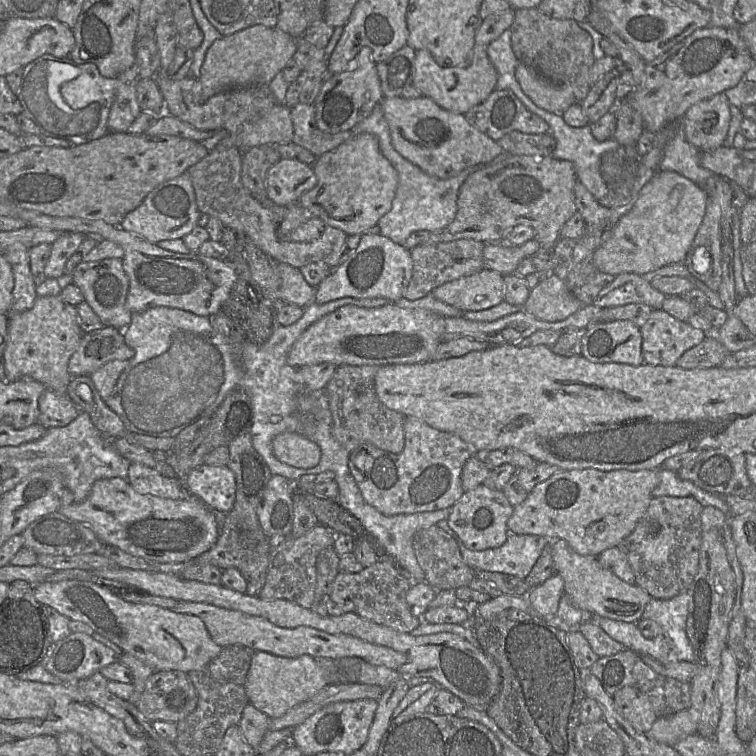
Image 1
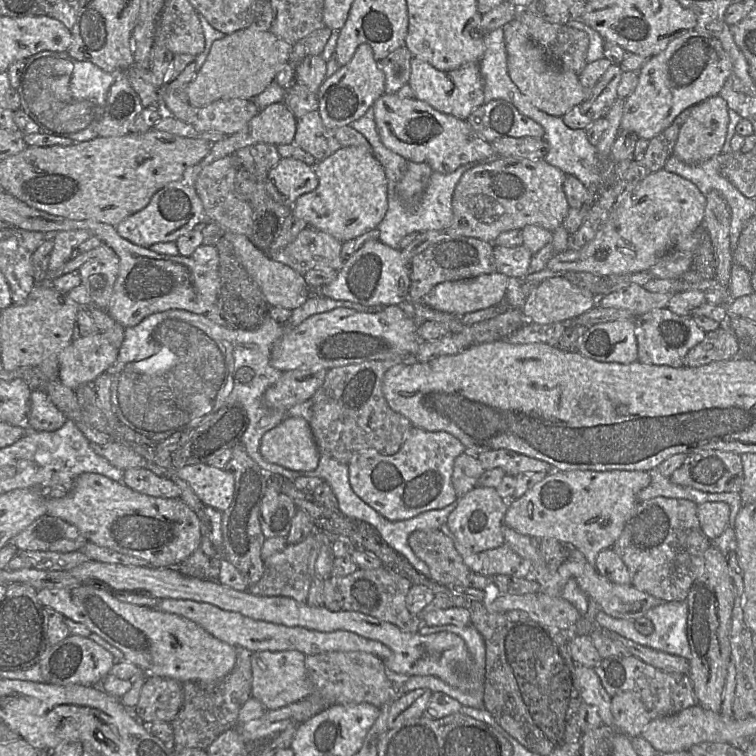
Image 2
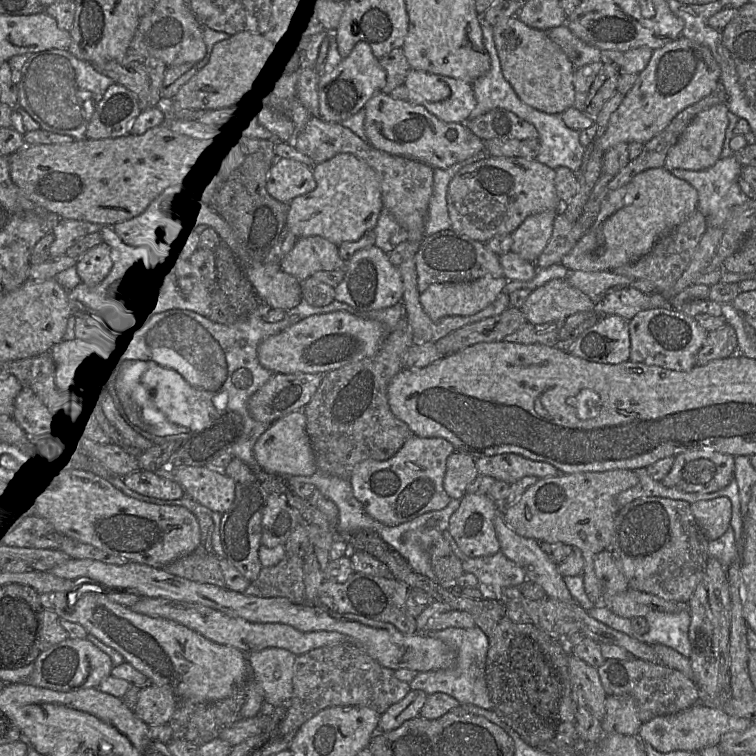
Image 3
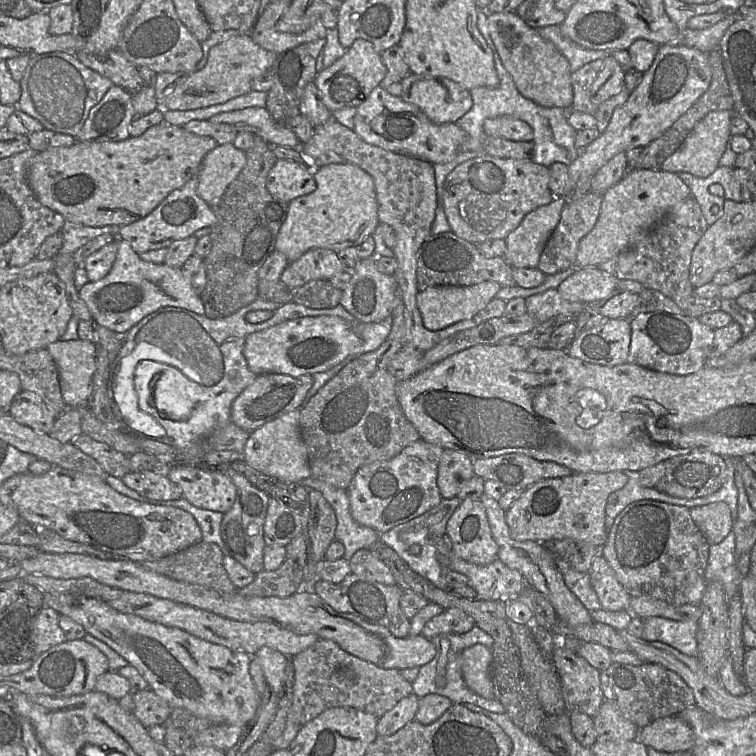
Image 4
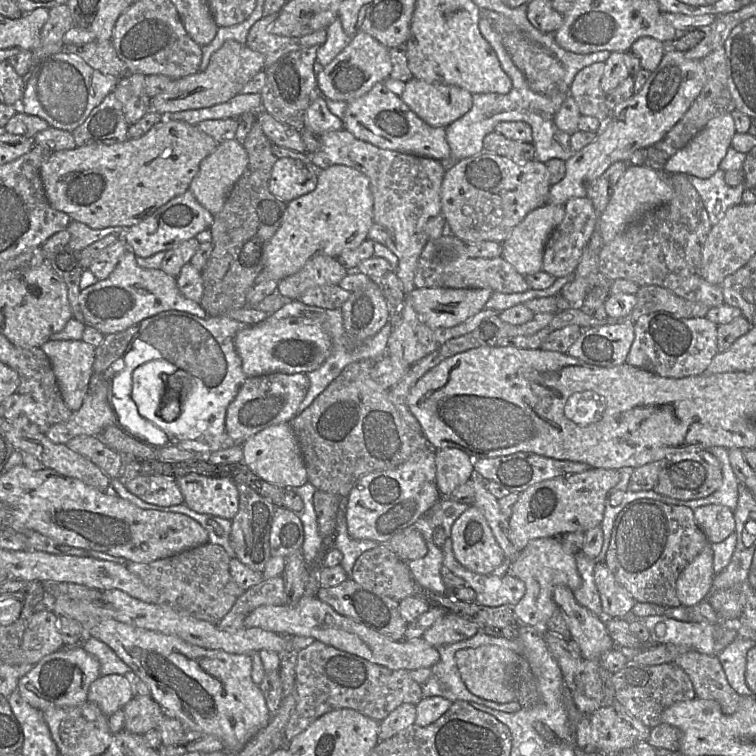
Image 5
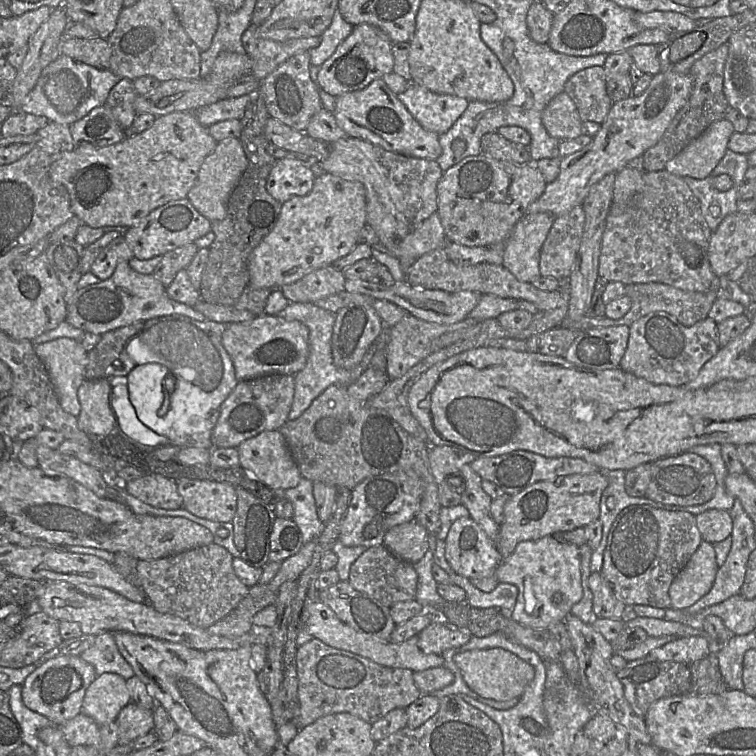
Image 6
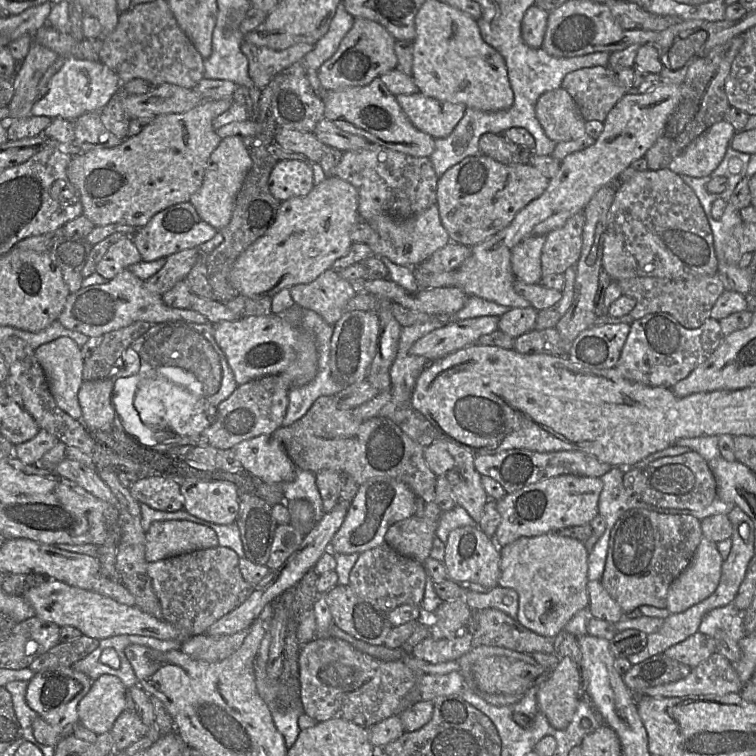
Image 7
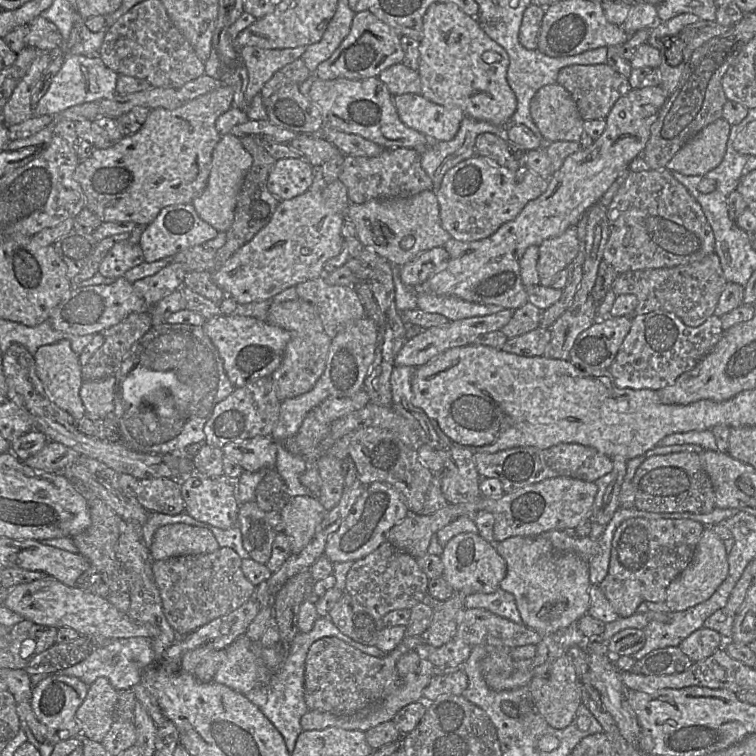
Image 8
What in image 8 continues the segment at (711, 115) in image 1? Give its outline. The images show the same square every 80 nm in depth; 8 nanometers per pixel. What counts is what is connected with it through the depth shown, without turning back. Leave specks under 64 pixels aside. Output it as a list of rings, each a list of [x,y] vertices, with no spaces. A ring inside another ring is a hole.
[[[723,118],[692,137],[668,162],[666,169],[683,175],[705,175],[723,160],[731,125]]]

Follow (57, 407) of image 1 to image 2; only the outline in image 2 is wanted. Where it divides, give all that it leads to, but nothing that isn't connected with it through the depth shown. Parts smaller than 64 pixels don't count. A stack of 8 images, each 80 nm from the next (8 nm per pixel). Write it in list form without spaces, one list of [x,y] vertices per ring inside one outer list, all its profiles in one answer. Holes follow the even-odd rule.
[[[34,389],[30,395],[29,431],[52,432],[61,428],[66,416],[52,403],[46,391]]]

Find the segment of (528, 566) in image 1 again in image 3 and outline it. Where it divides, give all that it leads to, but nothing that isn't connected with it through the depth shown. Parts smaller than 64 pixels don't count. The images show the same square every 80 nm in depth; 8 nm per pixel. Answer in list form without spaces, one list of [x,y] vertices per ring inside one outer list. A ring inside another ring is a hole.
[[[448,529],[442,534],[453,553],[460,559],[463,570],[474,574],[480,585],[492,591],[493,596],[494,592],[498,597],[499,590],[518,586],[526,580],[523,568],[508,559],[501,551],[492,556],[469,557],[459,549]]]

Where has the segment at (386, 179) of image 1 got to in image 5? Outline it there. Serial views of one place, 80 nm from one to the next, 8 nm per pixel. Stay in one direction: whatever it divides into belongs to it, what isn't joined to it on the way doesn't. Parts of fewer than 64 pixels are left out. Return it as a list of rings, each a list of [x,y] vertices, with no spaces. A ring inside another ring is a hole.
[[[333,165],[318,171],[316,188],[287,203],[283,221],[267,246],[262,271],[270,279],[280,281],[297,273],[309,259],[318,254],[337,258],[342,252],[357,248],[368,238],[369,229],[374,223],[369,178],[357,169],[345,165]]]

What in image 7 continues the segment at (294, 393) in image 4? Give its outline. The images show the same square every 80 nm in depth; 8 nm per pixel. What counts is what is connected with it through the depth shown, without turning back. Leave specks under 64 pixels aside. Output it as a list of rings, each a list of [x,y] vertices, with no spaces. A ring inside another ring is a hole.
[[[267,375],[238,385],[218,406],[217,418],[205,429],[207,443],[219,450],[231,449],[241,441],[273,434],[282,426],[288,407],[290,387],[281,375]]]

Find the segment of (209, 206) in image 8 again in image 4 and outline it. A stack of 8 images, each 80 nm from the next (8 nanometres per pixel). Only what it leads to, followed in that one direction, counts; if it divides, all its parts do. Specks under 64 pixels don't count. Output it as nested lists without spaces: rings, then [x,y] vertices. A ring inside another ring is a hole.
[[[233,143],[217,145],[203,159],[198,172],[198,195],[210,206],[221,198],[226,188],[233,182],[246,166],[246,152],[234,146]]]

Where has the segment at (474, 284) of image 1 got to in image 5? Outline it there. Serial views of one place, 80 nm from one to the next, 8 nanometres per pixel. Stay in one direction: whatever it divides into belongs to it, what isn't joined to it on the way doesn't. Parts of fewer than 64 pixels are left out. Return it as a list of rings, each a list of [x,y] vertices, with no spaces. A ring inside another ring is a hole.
[[[414,288],[405,299],[428,327],[448,328],[485,308],[492,293],[488,288]]]

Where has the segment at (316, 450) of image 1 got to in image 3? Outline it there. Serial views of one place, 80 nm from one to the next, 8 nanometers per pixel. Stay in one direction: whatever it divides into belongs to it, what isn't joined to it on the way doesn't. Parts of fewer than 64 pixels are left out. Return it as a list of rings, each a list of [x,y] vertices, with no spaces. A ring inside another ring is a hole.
[[[303,410],[293,411],[270,424],[253,448],[258,464],[271,474],[310,476],[317,471],[315,455],[306,432]]]

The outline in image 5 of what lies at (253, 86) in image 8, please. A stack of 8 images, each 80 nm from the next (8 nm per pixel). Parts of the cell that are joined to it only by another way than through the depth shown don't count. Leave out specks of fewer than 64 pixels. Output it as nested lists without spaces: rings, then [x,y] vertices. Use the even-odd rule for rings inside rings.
[[[278,14],[263,16],[250,28],[247,36],[246,45],[264,55],[265,68],[272,66],[290,52],[325,43],[327,38],[325,28],[302,37],[285,37],[271,33],[270,28],[277,16]]]

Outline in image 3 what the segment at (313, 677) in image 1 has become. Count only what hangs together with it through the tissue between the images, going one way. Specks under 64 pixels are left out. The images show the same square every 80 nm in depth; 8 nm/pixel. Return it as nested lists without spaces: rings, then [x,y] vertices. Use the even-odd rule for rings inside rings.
[[[266,648],[250,653],[248,666],[264,691],[265,702],[275,707],[286,706],[293,695],[296,655],[283,648]]]

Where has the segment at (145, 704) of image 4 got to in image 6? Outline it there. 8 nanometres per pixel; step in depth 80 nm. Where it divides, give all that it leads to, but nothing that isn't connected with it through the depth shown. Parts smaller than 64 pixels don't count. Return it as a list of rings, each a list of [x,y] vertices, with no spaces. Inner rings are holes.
[[[131,702],[121,709],[115,722],[118,727],[118,745],[131,745],[135,739],[153,732],[154,712]]]

